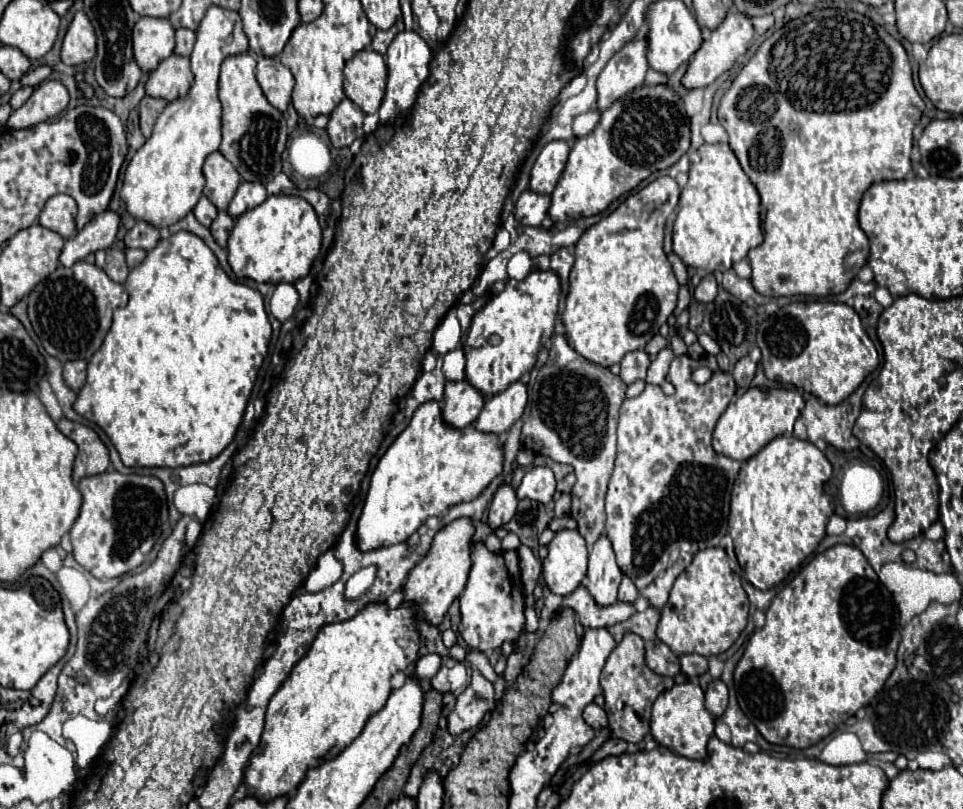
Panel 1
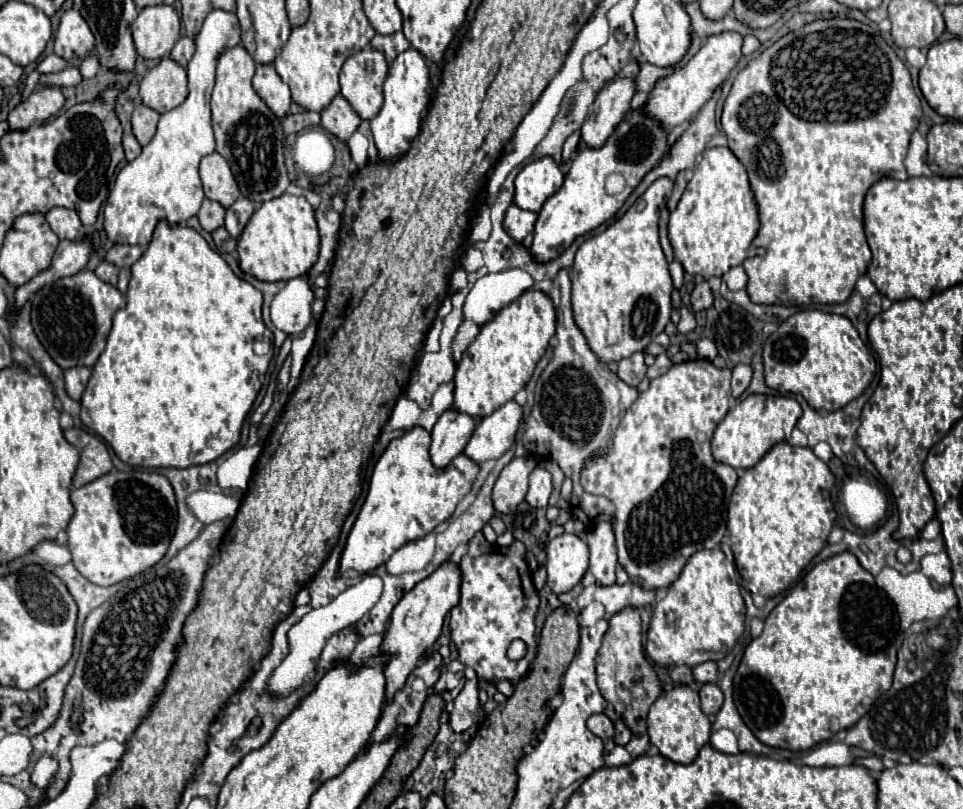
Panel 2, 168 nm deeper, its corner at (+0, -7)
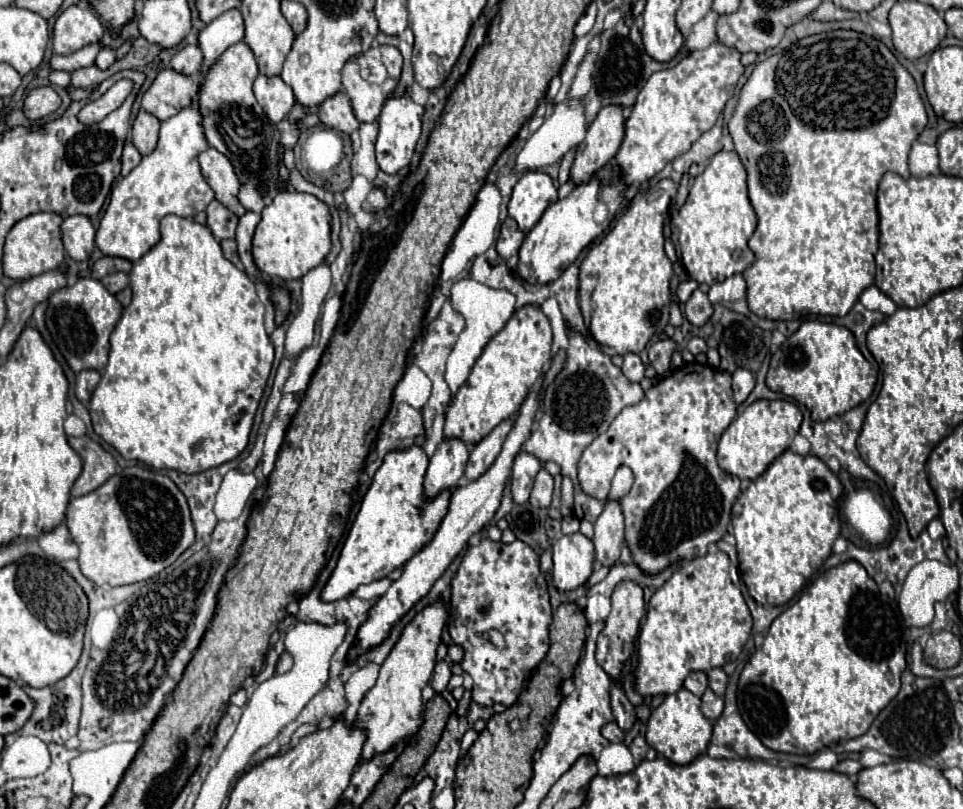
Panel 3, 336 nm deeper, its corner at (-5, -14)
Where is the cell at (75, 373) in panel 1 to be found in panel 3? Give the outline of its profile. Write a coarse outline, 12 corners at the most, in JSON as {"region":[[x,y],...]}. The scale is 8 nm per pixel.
{"region":[[82,370],[76,376],[76,398],[88,404],[100,372]]}

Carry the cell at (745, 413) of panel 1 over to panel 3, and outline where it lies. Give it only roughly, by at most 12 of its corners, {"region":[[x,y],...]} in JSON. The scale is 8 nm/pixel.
{"region":[[756,400],[718,442],[722,470],[754,480],[792,446],[802,412]]}

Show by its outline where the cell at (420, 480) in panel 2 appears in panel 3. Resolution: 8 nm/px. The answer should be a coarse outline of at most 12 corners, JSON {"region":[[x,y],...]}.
{"region":[[388,452],[338,564],[334,602],[418,554],[450,492],[422,496],[428,456]]}

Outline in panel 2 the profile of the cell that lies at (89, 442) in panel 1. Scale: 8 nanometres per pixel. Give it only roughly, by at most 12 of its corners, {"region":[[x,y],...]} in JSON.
{"region":[[65,429],[81,453],[73,487],[91,483],[113,469],[99,437]]}

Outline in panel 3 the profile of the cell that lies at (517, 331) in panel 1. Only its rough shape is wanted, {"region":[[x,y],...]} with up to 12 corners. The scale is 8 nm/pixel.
{"region":[[540,306],[516,310],[446,408],[474,446],[512,418],[550,360]]}

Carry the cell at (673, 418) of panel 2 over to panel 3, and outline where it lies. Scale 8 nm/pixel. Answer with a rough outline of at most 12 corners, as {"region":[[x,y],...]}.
{"region":[[684,364],[584,450],[604,500],[622,464],[646,574],[704,556],[740,478],[716,446],[728,372]]}

